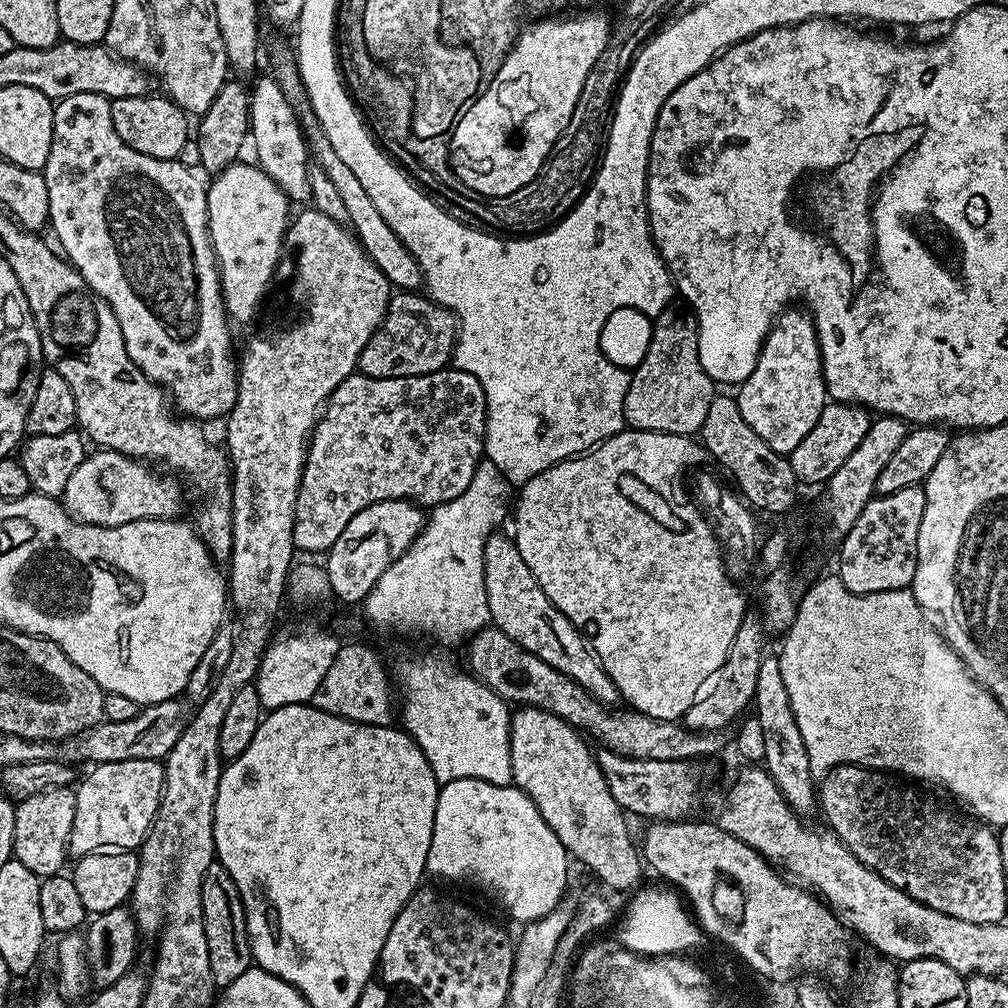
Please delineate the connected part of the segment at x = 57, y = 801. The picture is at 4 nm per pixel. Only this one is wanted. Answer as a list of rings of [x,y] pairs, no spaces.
[[[48,788],[16,804],[12,855],[22,866],[41,878],[55,876],[61,871],[64,859],[69,859],[67,849],[70,830],[74,826],[76,793],[72,788]]]

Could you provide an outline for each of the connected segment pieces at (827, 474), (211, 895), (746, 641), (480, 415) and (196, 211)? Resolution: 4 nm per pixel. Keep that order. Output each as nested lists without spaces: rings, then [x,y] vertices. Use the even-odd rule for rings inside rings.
[[[825,403],[822,414],[818,414],[818,422],[814,422],[810,429],[810,434],[806,434],[806,438],[802,438],[802,442],[798,442],[798,446],[794,446],[794,450],[787,453],[797,481],[801,485],[827,484],[830,477],[842,466],[842,462],[846,462],[846,458],[854,454],[862,438],[866,438],[866,430],[870,430],[872,422],[869,409],[858,404]]]
[[[218,862],[208,867],[200,893],[206,946],[210,950],[210,970],[217,989],[223,990],[230,982],[234,982],[234,978],[238,978],[254,964],[252,942],[248,938],[248,920],[244,916],[244,903],[238,886]]]
[[[751,622],[741,624],[726,654],[726,662],[717,670],[707,691],[692,703],[690,710],[686,710],[686,714],[682,717],[684,727],[695,728],[697,732],[729,727],[733,723],[731,720],[747,704],[749,707],[753,703],[752,695],[758,686],[758,666],[762,666],[764,655],[766,655],[766,648],[764,648],[763,630]]]
[[[449,366],[430,374],[407,376],[406,378],[370,378],[359,374],[346,377],[328,397],[328,403],[323,409],[322,415],[317,419],[316,427],[312,429],[308,452],[304,456],[304,469],[298,486],[298,502],[294,510],[294,542],[297,549],[301,553],[303,551],[327,553],[328,549],[334,546],[334,542],[338,542],[338,534],[342,534],[342,530],[346,530],[346,522],[350,522],[350,518],[354,518],[354,514],[366,510],[366,506],[371,504],[387,500],[410,500],[417,506],[425,506],[424,504],[435,506],[458,498],[458,494],[462,494],[462,490],[466,490],[466,486],[470,486],[470,478],[474,478],[474,470],[480,465],[484,456],[485,415],[482,382],[478,382],[478,378],[474,378],[474,374],[464,372],[455,366]]]
[[[74,94],[67,96],[65,100],[55,101],[50,158],[46,158],[46,166],[42,170],[46,178],[46,190],[50,190],[50,232],[56,235],[55,243],[68,263],[82,274],[88,287],[108,303],[110,310],[114,310],[122,338],[126,342],[126,354],[130,354],[130,358],[142,370],[142,374],[146,374],[146,378],[164,389],[175,411],[197,422],[212,420],[215,416],[227,417],[236,401],[236,392],[240,389],[240,377],[237,357],[232,357],[232,336],[228,333],[230,317],[224,306],[224,291],[220,289],[220,267],[216,264],[216,255],[208,237],[208,189],[205,181],[200,181],[196,177],[197,173],[180,163],[179,159],[150,158],[150,154],[138,154],[138,150],[126,146],[126,142],[118,138],[118,130],[114,130],[114,118],[110,118],[111,109],[112,101],[107,96],[98,94]]]

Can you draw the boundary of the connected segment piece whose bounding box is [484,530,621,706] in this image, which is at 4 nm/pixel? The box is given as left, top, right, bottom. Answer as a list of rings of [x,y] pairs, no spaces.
[[[497,530],[486,538],[484,547],[484,577],[486,578],[486,602],[490,606],[491,623],[502,634],[514,638],[530,654],[542,658],[546,666],[554,666],[562,674],[570,677],[578,686],[585,688],[595,700],[609,706],[621,703],[620,692],[614,682],[592,655],[587,640],[580,635],[571,622],[546,598],[542,586],[534,578],[530,566],[518,554],[518,546],[511,535],[503,536]]]

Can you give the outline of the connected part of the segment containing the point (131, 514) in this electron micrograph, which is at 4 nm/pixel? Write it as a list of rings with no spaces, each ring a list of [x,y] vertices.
[[[96,450],[96,453],[85,455],[82,466],[70,474],[70,482],[66,482],[66,490],[62,503],[75,519],[86,524],[97,524],[103,528],[122,526],[126,522],[135,520],[155,520],[157,518],[172,518],[177,515],[180,508],[180,488],[171,480],[173,477],[159,476],[147,463],[135,460],[121,452]]]

